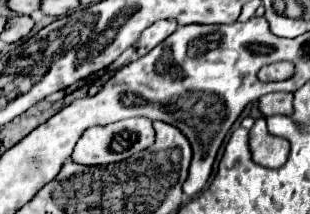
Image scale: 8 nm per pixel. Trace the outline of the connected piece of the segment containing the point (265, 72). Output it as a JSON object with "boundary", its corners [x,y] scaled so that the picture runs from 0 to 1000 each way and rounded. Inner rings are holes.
{"boundary":[[[894,290],[894,299],[848,308],[835,327],[835,364],[852,383],[919,374],[939,346],[945,346],[945,308],[932,290]]]}

